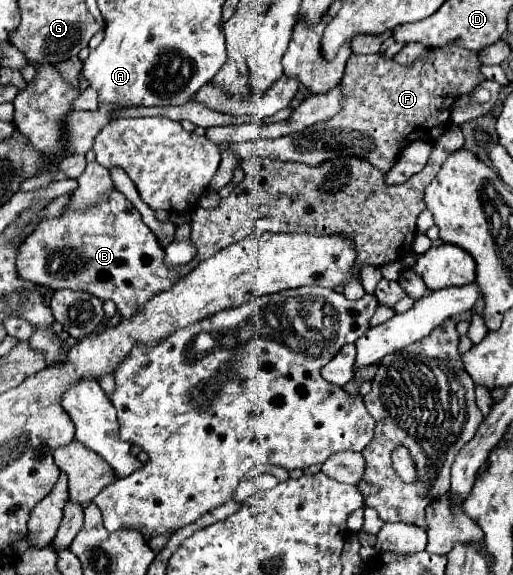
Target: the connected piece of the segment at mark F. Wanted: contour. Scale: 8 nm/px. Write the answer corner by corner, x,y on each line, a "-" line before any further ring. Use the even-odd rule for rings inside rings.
454,45
436,47
410,67
400,65
396,61
388,61
382,55
350,55
346,73
342,77
346,101
344,101
344,109
336,117
332,117
330,121
310,125
300,133
290,133
276,139
252,139
244,143
232,143
226,149
234,153
238,159
268,157
268,159
280,159
280,161
302,161
308,165
320,165
326,159
336,155
356,155
370,161
380,171
388,171
408,143
434,141
450,125
450,111
454,101
460,95
470,93
482,81
484,81
484,75
480,73
478,53
466,51

